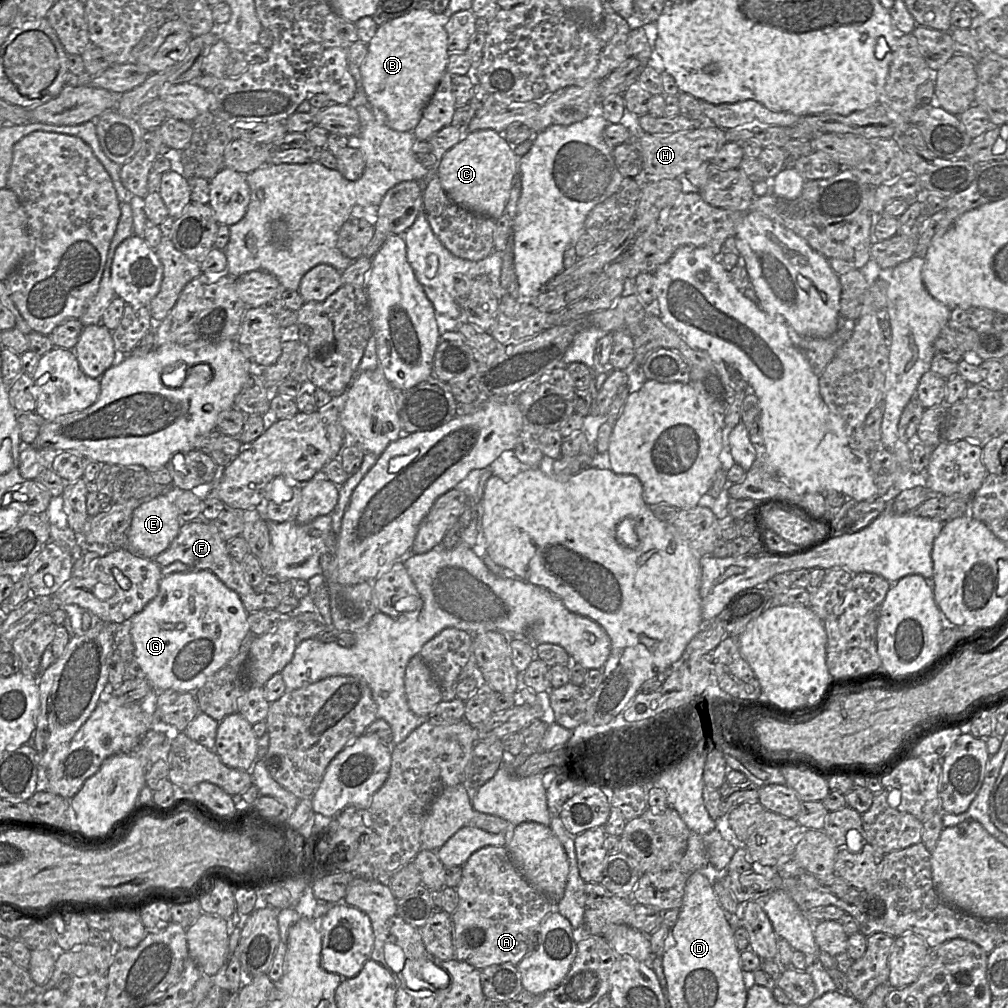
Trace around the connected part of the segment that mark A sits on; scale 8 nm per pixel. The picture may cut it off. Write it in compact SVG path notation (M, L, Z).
M485 846L472 853L462 866L462 877L456 890L459 903L451 914L454 957L478 970L504 963L518 965L534 951L533 948L539 939L538 926L542 925L546 916L555 909L555 903L531 886L519 873L506 846Z

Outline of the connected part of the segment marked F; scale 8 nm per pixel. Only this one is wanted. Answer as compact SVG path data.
M197 519L181 524L178 535L170 546L153 560L160 566L166 567L174 562L185 564L189 570L209 570L216 575L228 588L235 591L248 613L261 609L275 609L280 601L292 593L294 580L282 580L276 593L256 593L245 580L241 563L235 561L227 552L226 542L222 539L217 529L203 519Z

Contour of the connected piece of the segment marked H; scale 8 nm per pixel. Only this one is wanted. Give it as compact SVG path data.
M626 108L620 124L629 129L631 137L628 142L633 143L641 153L642 172L651 175L647 177L648 182L685 176L689 170L699 167L704 162L710 162L727 143L725 130L714 125L703 124L693 130L670 135L652 135L643 130L639 118L638 114L630 112Z

